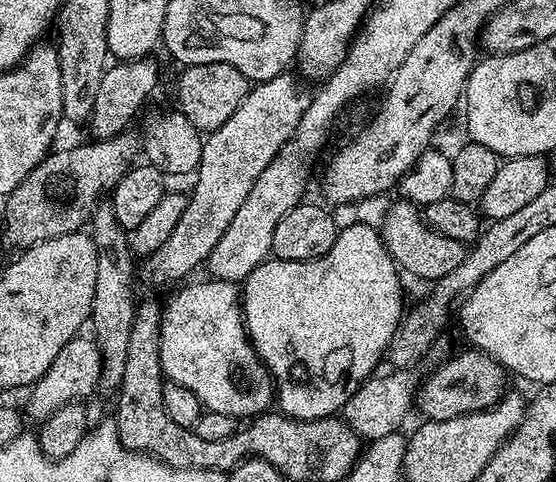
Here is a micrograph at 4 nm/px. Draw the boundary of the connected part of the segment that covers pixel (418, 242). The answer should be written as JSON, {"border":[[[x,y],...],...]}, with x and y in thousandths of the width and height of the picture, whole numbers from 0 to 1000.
{"border":[[[728,415],[714,417],[700,425],[698,446],[687,471],[691,512],[698,519],[698,529],[712,541],[714,554],[728,571],[743,568],[748,577],[770,577],[768,581],[793,577],[802,573],[802,564],[824,556],[824,548],[831,548],[838,529],[836,504],[809,498],[809,490],[795,490],[772,469],[754,425]]]}

